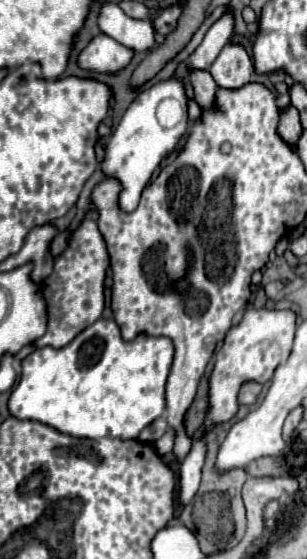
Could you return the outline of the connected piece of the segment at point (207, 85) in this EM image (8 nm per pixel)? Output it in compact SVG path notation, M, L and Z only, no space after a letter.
M195 70L191 72L191 84L195 90L195 102L199 104L199 108L211 110L215 106L215 94L217 94L217 86L211 74L207 70Z

